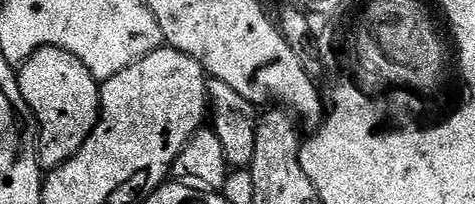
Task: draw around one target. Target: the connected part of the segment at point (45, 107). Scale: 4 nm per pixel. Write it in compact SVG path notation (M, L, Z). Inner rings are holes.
M40 47L30 59L26 59L24 63L20 64L17 80L21 98L29 106L32 118L35 120L37 163L42 172L48 173L67 162L95 129L97 117L101 113L99 80L89 72L87 65L83 65L83 61L79 61L79 57L75 57L67 49L58 47Z

